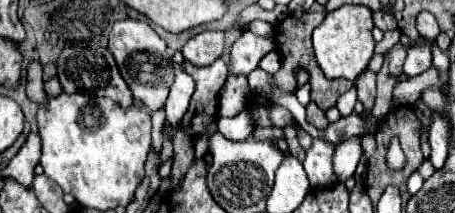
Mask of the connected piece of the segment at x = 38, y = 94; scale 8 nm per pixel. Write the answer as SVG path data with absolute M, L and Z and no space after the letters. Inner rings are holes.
M28 62L26 96L34 104L40 104L40 106L44 106L44 102L48 100L48 96L44 92L44 80L42 80L42 66L40 66L40 62Z

